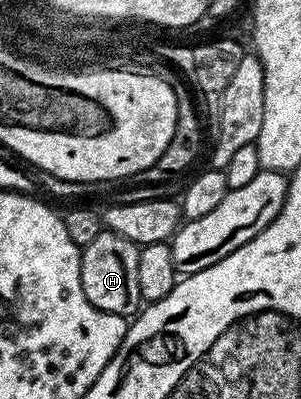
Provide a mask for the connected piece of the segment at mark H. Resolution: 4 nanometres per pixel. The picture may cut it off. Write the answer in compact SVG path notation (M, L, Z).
M101 232L81 250L81 278L83 295L96 309L114 313L126 319L132 318L142 308L139 291L139 246L118 233Z

